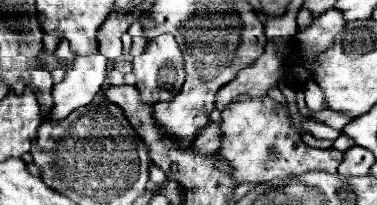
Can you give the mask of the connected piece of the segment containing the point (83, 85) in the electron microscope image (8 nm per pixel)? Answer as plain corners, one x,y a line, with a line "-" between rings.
101,54
75,58
65,78
53,86
53,108
49,110
47,120
63,120
73,110
91,104
103,86
105,64
107,60

